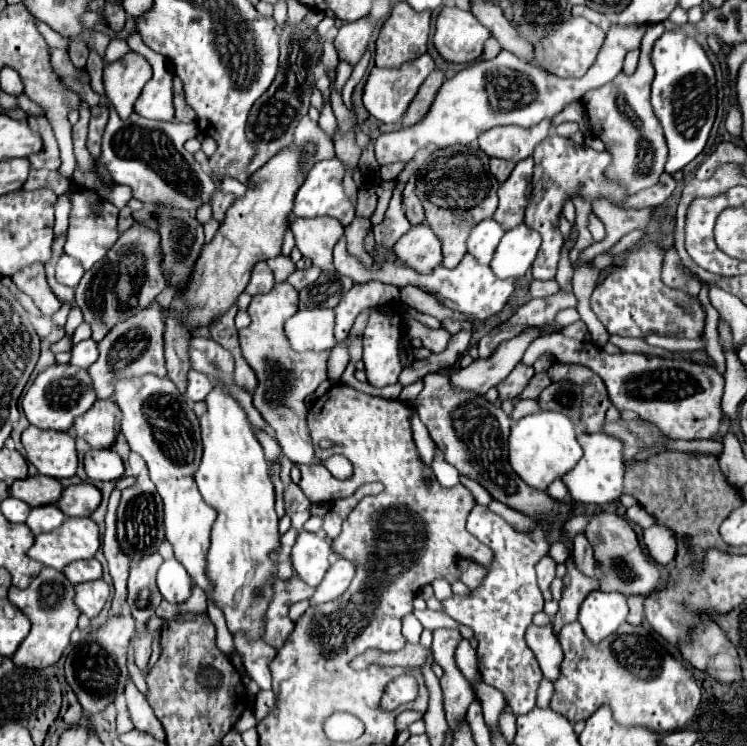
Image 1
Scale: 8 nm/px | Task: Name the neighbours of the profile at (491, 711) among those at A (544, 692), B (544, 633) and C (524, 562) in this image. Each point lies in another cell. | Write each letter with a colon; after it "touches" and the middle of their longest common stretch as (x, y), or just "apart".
A: apart
B: apart
C: touches (498, 690)

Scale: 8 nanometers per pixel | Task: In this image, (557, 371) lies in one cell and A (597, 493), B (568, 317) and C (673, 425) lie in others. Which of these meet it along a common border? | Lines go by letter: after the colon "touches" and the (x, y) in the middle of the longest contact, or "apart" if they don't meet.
A: touches (592, 431)
B: apart
C: touches (597, 375)

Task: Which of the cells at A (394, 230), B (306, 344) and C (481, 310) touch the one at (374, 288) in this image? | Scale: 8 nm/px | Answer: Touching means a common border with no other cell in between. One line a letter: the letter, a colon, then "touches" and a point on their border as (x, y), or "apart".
A: apart
B: touches (334, 325)
C: touches (377, 281)

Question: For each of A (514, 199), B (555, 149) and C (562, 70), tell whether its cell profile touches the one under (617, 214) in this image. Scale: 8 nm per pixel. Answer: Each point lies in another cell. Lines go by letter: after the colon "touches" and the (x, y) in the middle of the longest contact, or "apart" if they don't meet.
A: apart
B: touches (604, 198)
C: apart

